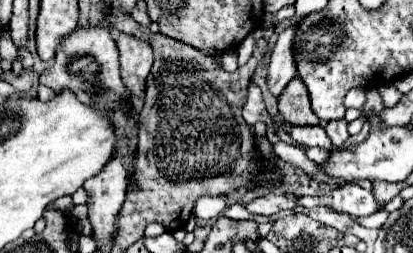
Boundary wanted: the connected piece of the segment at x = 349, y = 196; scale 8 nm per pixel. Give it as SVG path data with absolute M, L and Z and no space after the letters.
M352 181L346 187L338 187L336 191L330 191L328 195L302 197L300 204L304 207L324 205L324 207L334 209L336 213L346 213L352 217L366 217L366 215L376 213L378 209L372 191L366 191Z

